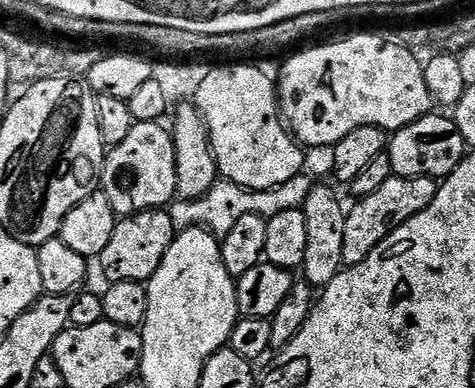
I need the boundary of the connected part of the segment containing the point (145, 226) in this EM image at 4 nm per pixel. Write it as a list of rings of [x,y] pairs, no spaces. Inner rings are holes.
[[[168,210],[140,211],[134,215],[118,218],[115,233],[111,233],[111,241],[107,241],[107,249],[99,256],[101,271],[109,283],[119,281],[135,281],[148,284],[149,278],[163,265],[163,257],[167,257],[167,249],[171,249],[178,229],[171,221]]]

